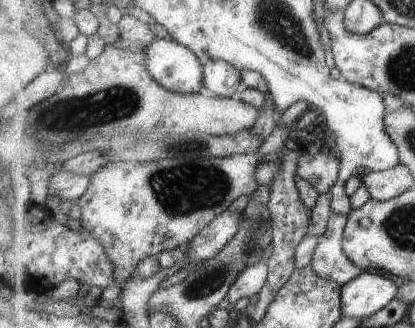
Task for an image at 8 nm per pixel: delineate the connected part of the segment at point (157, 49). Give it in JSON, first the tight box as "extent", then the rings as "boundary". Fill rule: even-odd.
{"extent":[144,38,205,94],"boundary":[[[157,38],[150,41],[144,54],[148,72],[162,87],[180,94],[205,92],[203,61],[190,48]]]}

